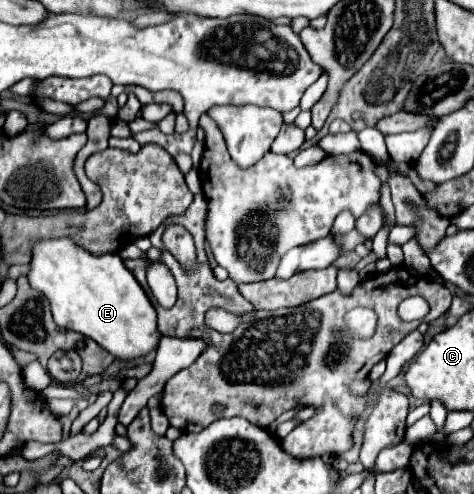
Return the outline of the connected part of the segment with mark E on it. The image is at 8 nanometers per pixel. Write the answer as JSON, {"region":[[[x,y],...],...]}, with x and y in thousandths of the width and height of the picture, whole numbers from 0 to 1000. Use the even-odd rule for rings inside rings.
{"region":[[[118,482],[118,486],[93,486],[72,498],[68,514],[68,547],[59,555],[59,567],[68,583],[84,587],[110,619],[110,636],[122,660],[148,664],[156,672],[169,672],[186,684],[194,684],[203,696],[211,696],[224,713],[232,713],[245,729],[270,733],[287,725],[304,725],[321,709],[333,704],[333,692],[342,676],[333,672],[333,644],[321,611],[312,607],[308,591],[291,575],[291,567],[262,543],[262,530],[249,514],[211,514],[198,518],[181,510],[177,502],[160,498],[143,482]]]}

